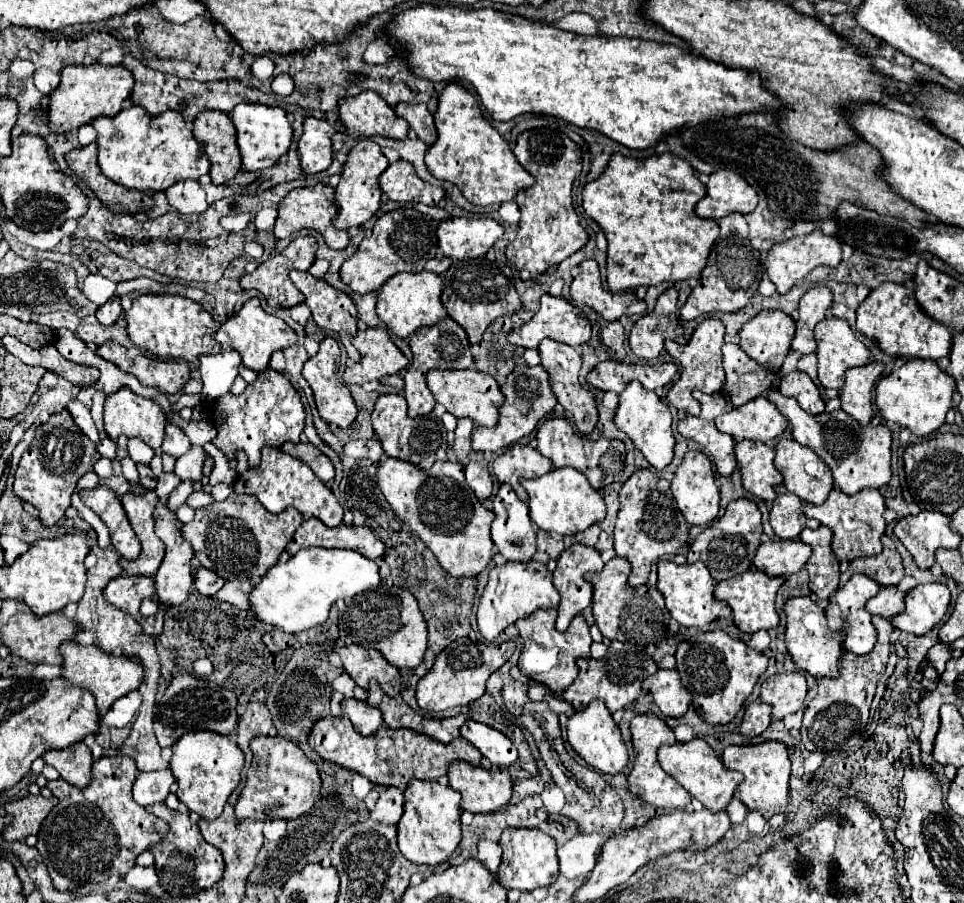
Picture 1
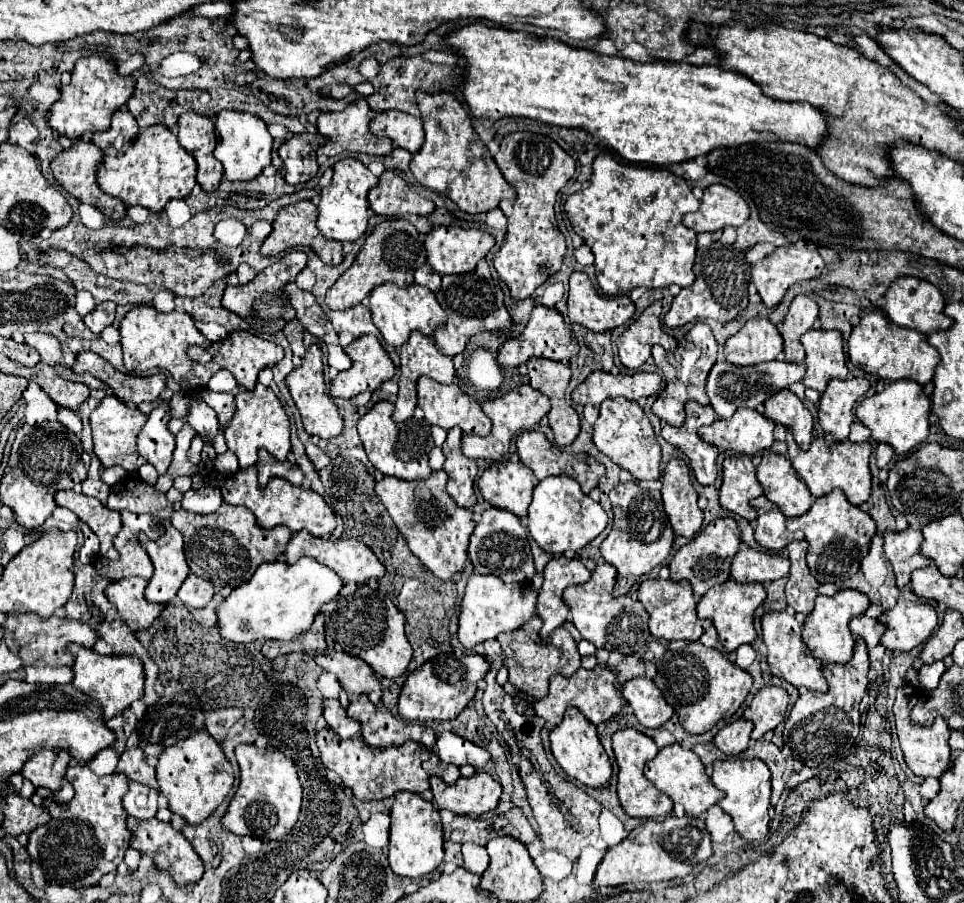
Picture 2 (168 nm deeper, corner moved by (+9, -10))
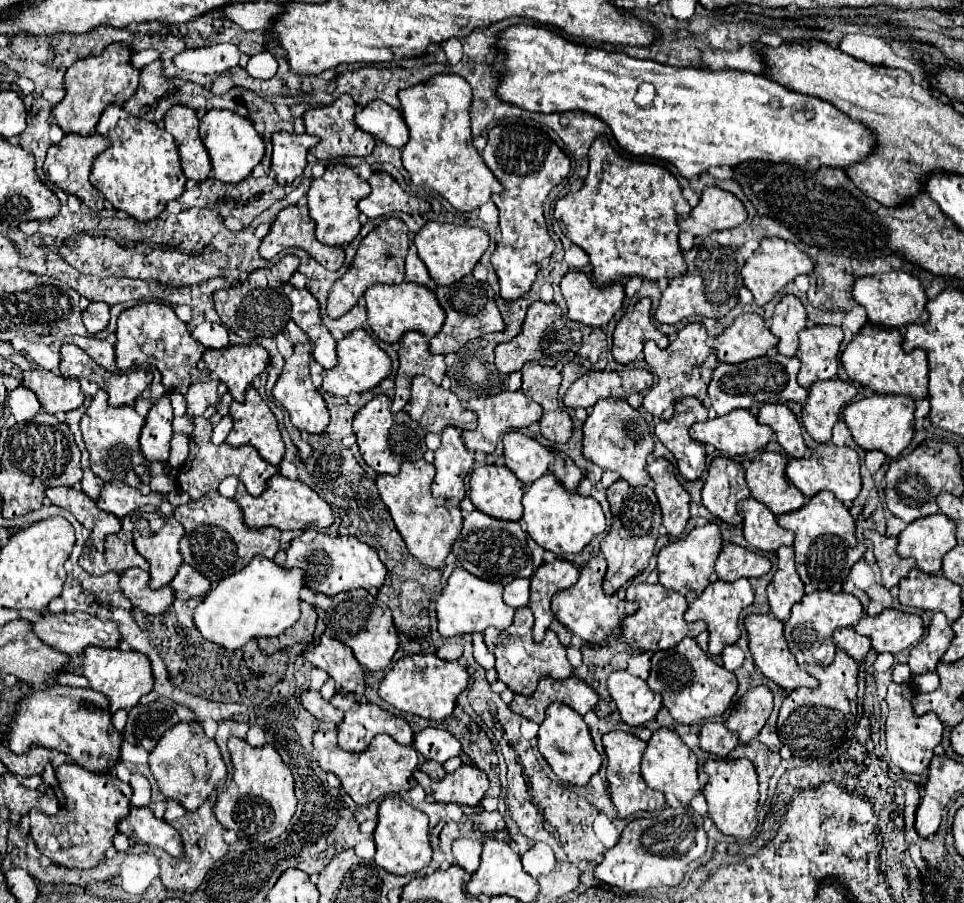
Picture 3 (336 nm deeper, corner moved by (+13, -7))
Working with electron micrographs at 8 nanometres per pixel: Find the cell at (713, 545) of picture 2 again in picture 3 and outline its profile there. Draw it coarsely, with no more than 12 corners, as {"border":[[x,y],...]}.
{"border":[[692,528],[658,552],[660,584],[692,604],[710,584],[722,536]]}

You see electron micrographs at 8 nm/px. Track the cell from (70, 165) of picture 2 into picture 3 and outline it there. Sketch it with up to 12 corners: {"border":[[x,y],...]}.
{"border":[[66,134],[50,146],[44,172],[92,212],[104,194],[88,176],[106,150],[100,134]]}

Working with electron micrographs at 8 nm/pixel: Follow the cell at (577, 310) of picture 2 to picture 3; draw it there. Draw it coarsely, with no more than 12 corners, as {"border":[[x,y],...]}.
{"border":[[568,272],[568,318],[606,326],[624,300],[620,282],[594,286]]}

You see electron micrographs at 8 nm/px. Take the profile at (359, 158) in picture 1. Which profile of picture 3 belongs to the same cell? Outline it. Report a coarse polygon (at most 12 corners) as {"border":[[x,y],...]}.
{"border":[[330,166],[310,182],[316,238],[350,244],[360,232],[356,204],[370,194],[352,168]]}

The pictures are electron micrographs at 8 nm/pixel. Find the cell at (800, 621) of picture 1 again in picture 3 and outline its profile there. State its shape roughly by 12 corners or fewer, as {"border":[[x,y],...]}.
{"border":[[746,616],[754,666],[786,692],[816,688],[790,654],[780,620]]}

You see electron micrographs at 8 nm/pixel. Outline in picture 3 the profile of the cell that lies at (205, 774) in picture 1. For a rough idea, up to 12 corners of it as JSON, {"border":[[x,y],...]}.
{"border":[[196,720],[166,730],[148,764],[160,792],[194,812],[226,778]]}

